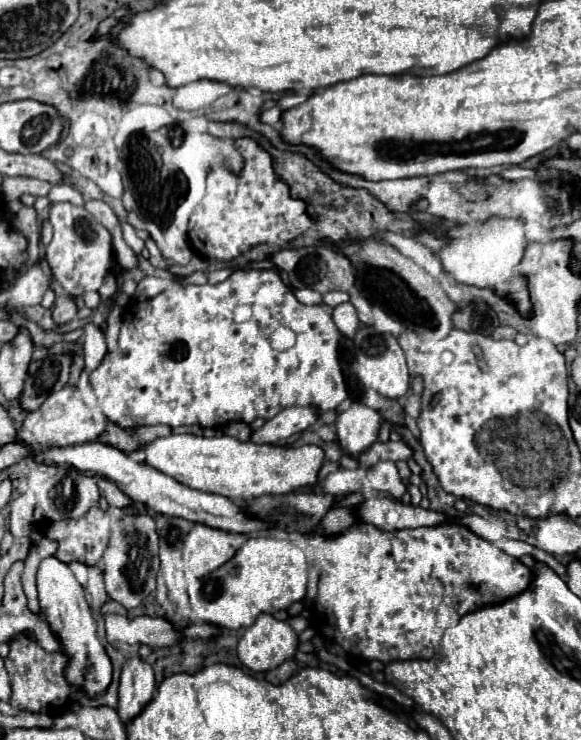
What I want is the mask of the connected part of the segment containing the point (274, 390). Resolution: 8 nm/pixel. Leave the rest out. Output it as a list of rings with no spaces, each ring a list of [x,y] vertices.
[[[236,270],[232,272],[224,282],[220,284],[204,284],[204,286],[194,286],[186,284],[180,290],[174,292],[162,292],[146,302],[136,302],[124,310],[124,322],[120,328],[118,336],[118,352],[108,352],[102,364],[90,372],[88,382],[98,398],[98,408],[102,414],[114,422],[116,426],[124,430],[134,430],[140,426],[156,426],[156,424],[166,424],[170,428],[178,426],[212,426],[212,424],[226,424],[226,422],[236,422],[242,420],[246,424],[254,422],[256,418],[270,420],[274,418],[280,410],[290,408],[290,406],[312,406],[318,408],[320,412],[336,410],[346,398],[346,382],[338,364],[338,340],[340,340],[340,330],[332,322],[332,308],[326,304],[316,304],[316,306],[306,306],[294,298],[290,288],[282,282],[282,278],[274,270]]]

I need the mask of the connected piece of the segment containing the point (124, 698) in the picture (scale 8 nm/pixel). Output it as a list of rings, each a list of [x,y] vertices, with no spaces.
[[[130,658],[120,674],[118,714],[122,722],[132,720],[152,700],[156,690],[154,670],[140,658]]]

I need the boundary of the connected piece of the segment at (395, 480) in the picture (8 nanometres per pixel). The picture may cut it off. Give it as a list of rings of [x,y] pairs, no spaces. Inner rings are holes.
[[[378,462],[372,468],[368,468],[370,484],[380,490],[388,492],[392,498],[400,500],[400,496],[406,492],[406,486],[398,474],[398,468],[394,462]]]

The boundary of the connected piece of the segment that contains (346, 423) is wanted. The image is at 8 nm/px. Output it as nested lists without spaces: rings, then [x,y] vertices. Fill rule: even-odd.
[[[360,402],[352,404],[350,410],[340,412],[336,418],[338,444],[344,452],[356,456],[360,450],[368,450],[378,440],[380,414]]]

